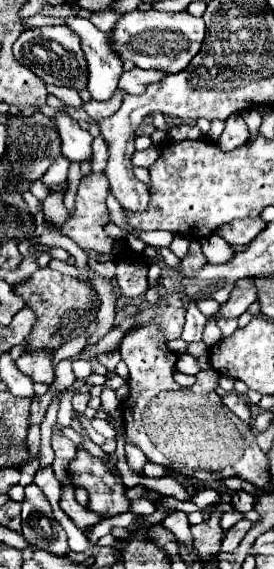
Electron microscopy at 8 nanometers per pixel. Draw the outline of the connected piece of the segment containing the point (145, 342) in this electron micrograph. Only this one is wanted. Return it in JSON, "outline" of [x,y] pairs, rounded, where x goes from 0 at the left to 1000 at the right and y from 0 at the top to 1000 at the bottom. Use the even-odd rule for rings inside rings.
{"outline":[[[569,568],[518,571],[504,578],[467,582],[438,603],[438,624],[474,652],[474,666],[467,666],[474,691],[467,691],[460,705],[445,708],[460,775],[496,782],[533,800],[540,810],[599,817],[599,800],[584,800],[584,793],[569,793],[569,786],[555,786],[555,772],[540,772],[540,764],[526,764],[526,715],[540,715],[540,701],[555,701],[555,694],[620,694],[628,687],[657,687],[657,677],[628,663],[635,641],[642,641],[642,624],[613,613],[613,606],[591,592],[584,571],[569,571]]]}

